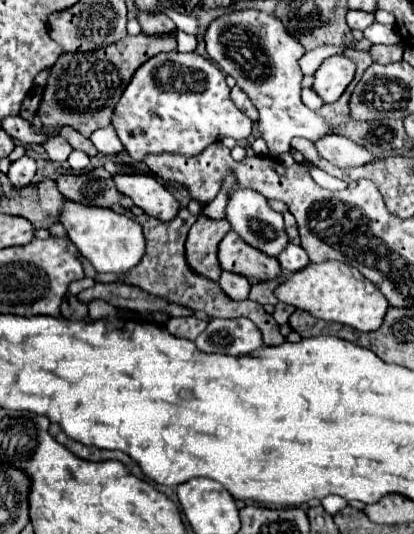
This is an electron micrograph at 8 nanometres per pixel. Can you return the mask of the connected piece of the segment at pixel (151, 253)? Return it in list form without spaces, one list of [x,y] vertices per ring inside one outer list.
[[[182,208],[180,214],[170,222],[162,222],[162,220],[156,220],[146,214],[136,216],[134,220],[142,226],[142,232],[146,238],[146,252],[144,252],[144,258],[140,260],[140,264],[136,268],[132,268],[128,274],[124,274],[124,282],[138,286],[152,296],[160,296],[168,302],[186,306],[190,310],[202,310],[210,318],[248,318],[262,332],[264,346],[280,346],[284,342],[284,336],[278,330],[276,320],[270,314],[266,314],[260,304],[256,304],[252,300],[234,302],[220,290],[218,282],[210,282],[208,278],[198,276],[188,268],[186,258],[184,258],[184,242],[186,242],[188,230],[196,222],[196,218],[198,216],[190,214],[186,208]]]

